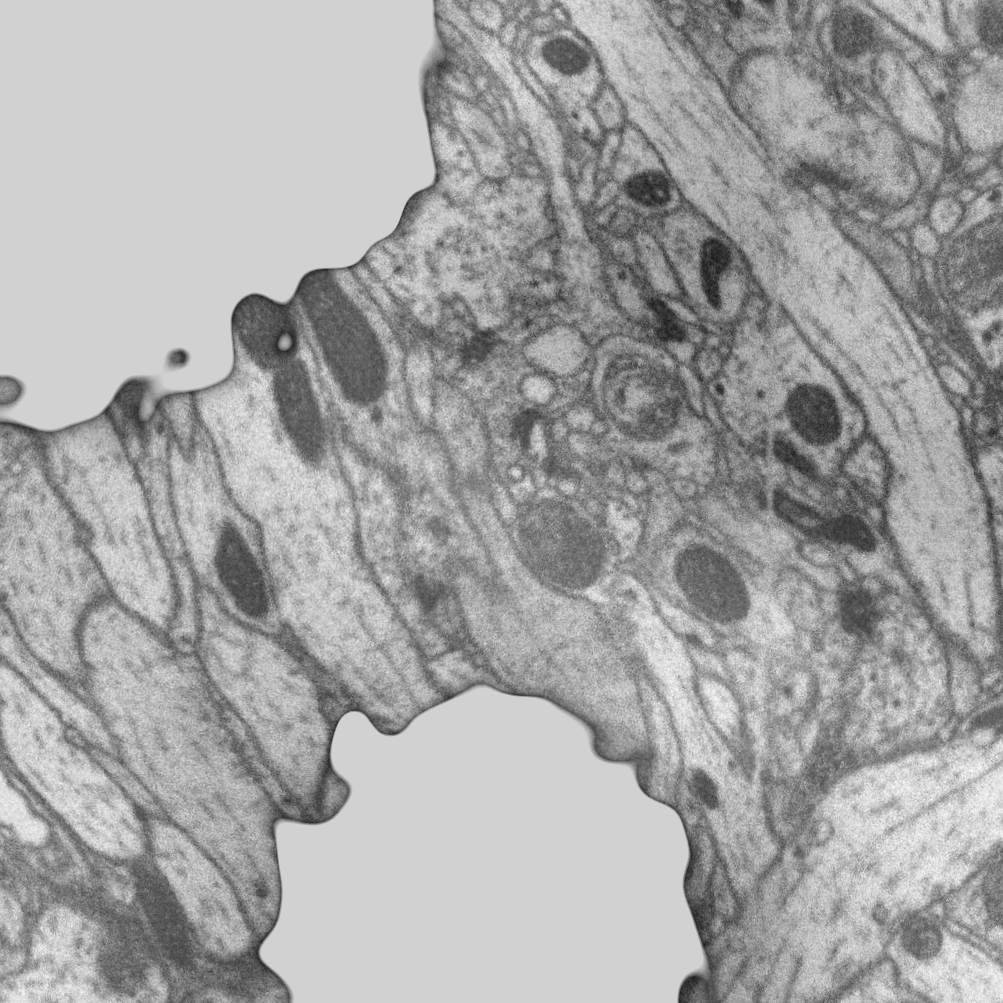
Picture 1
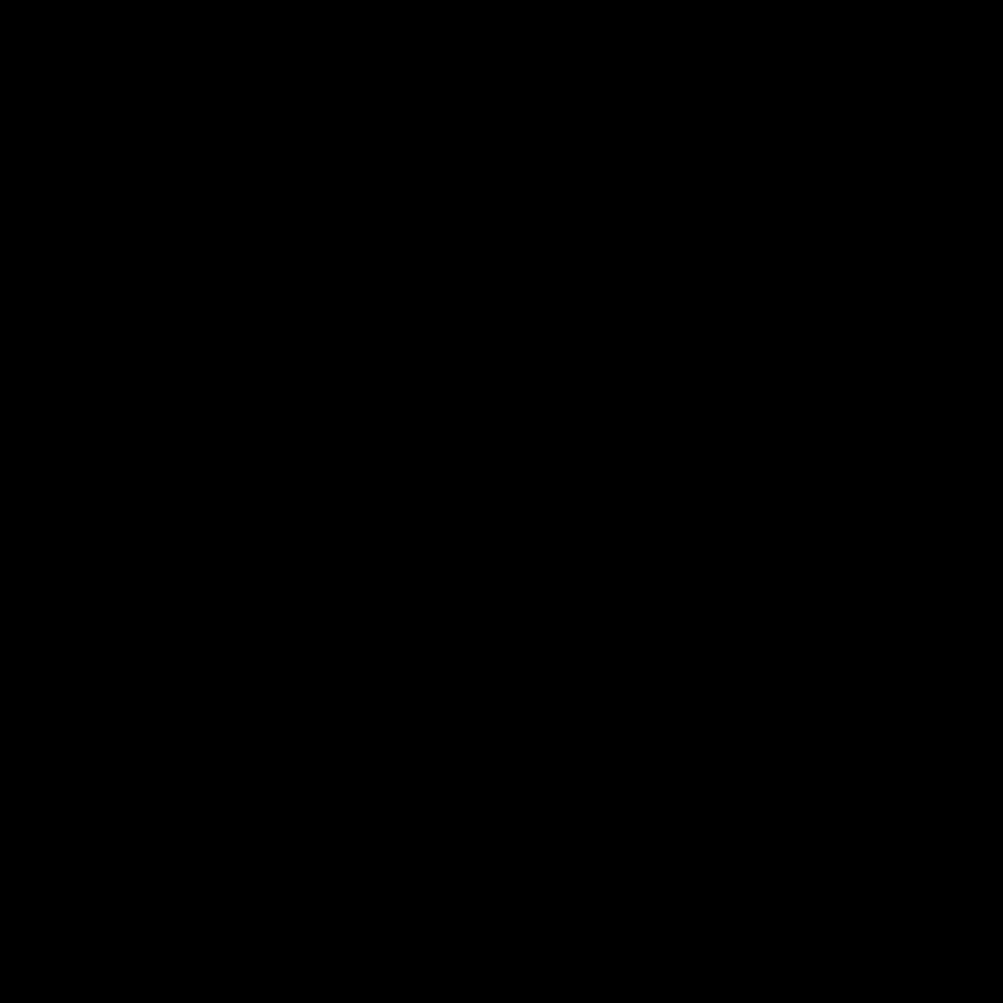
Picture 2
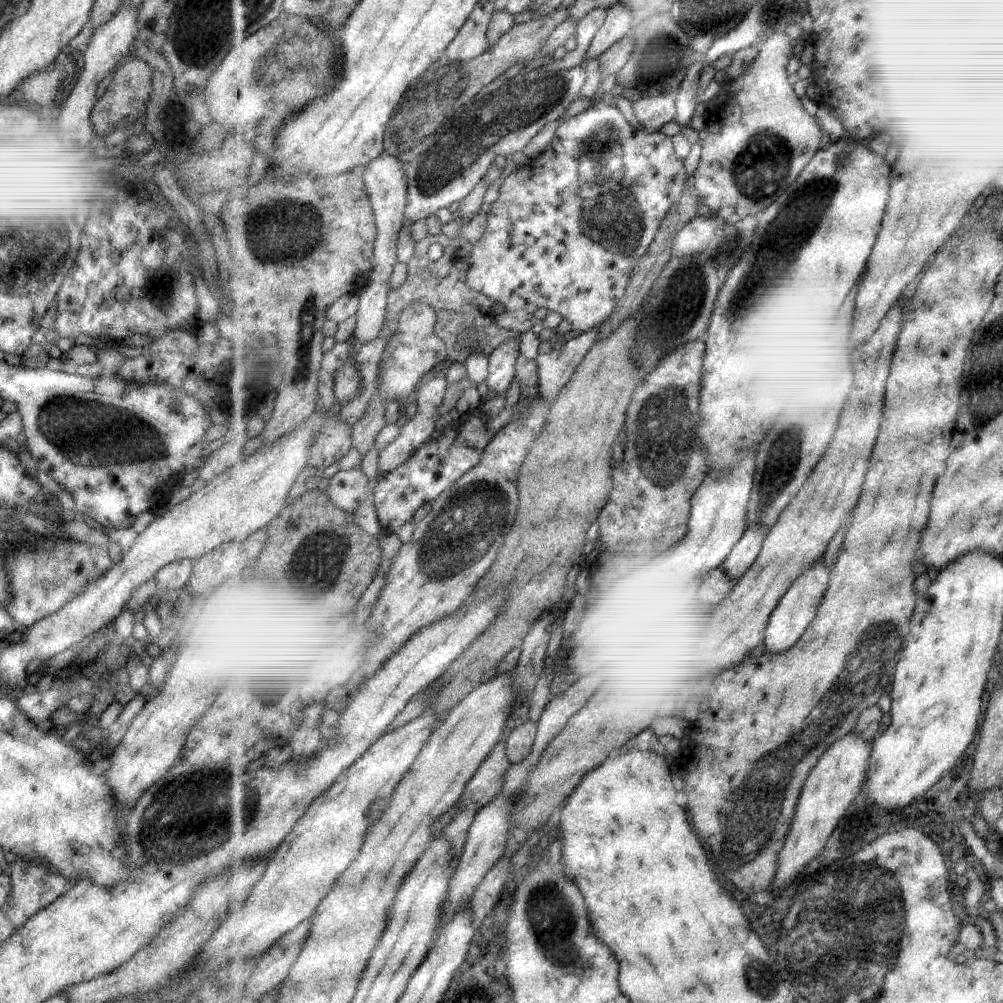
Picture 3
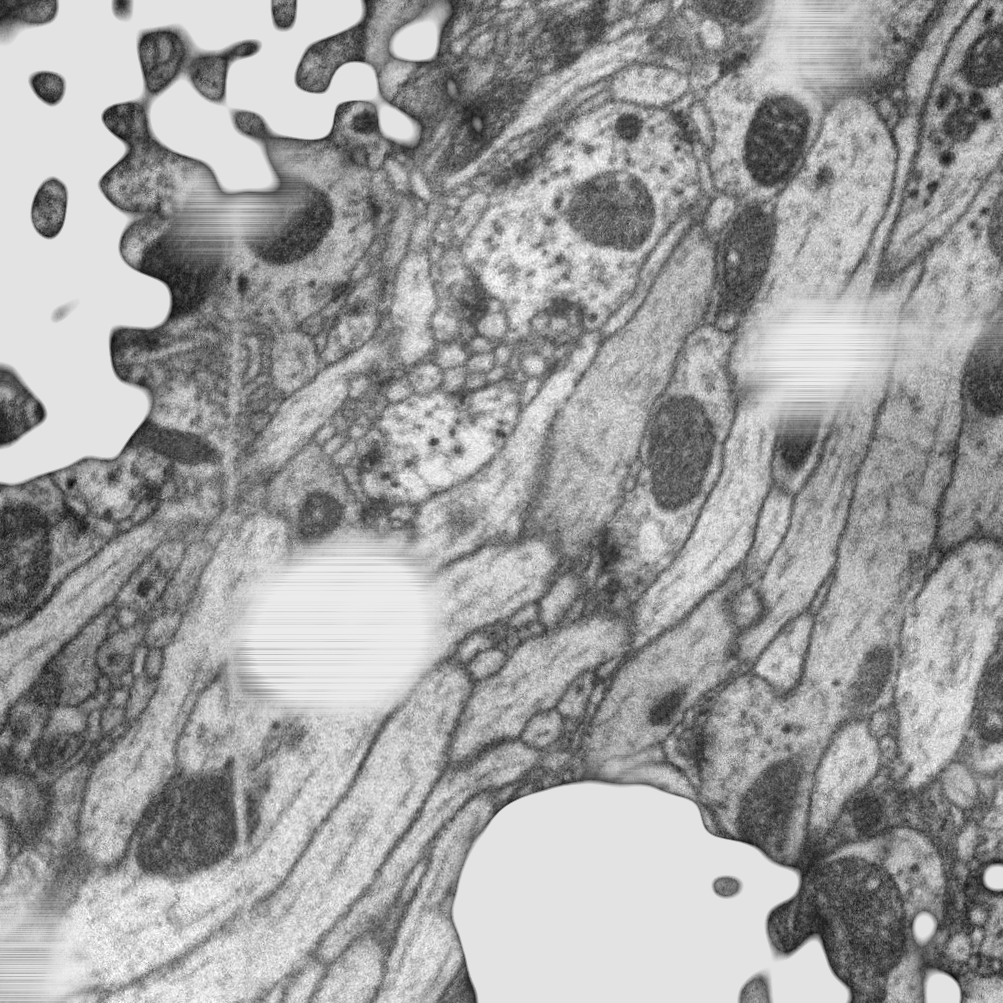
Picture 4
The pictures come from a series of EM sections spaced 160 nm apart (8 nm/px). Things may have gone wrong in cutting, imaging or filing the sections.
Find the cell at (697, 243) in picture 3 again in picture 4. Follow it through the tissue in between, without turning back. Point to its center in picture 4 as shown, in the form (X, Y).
(723, 209)

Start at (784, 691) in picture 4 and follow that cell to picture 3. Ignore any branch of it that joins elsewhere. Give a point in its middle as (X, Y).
(797, 610)

